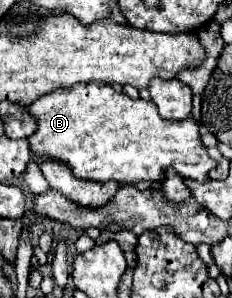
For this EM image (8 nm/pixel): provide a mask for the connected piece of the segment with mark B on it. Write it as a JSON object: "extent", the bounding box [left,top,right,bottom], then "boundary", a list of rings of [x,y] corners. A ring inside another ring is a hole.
{"extent":[29,84,215,184],"boundary":[[[75,84],[67,90],[55,90],[29,106],[29,112],[39,120],[39,128],[29,136],[29,148],[35,154],[47,154],[63,164],[67,164],[75,176],[87,180],[115,180],[119,184],[137,184],[141,180],[161,182],[169,166],[175,168],[183,178],[193,178],[197,182],[209,180],[209,170],[215,166],[215,160],[209,156],[207,148],[201,142],[201,124],[189,116],[181,122],[163,120],[157,114],[155,104],[149,100],[131,100],[123,92],[117,94],[107,84]]]}

